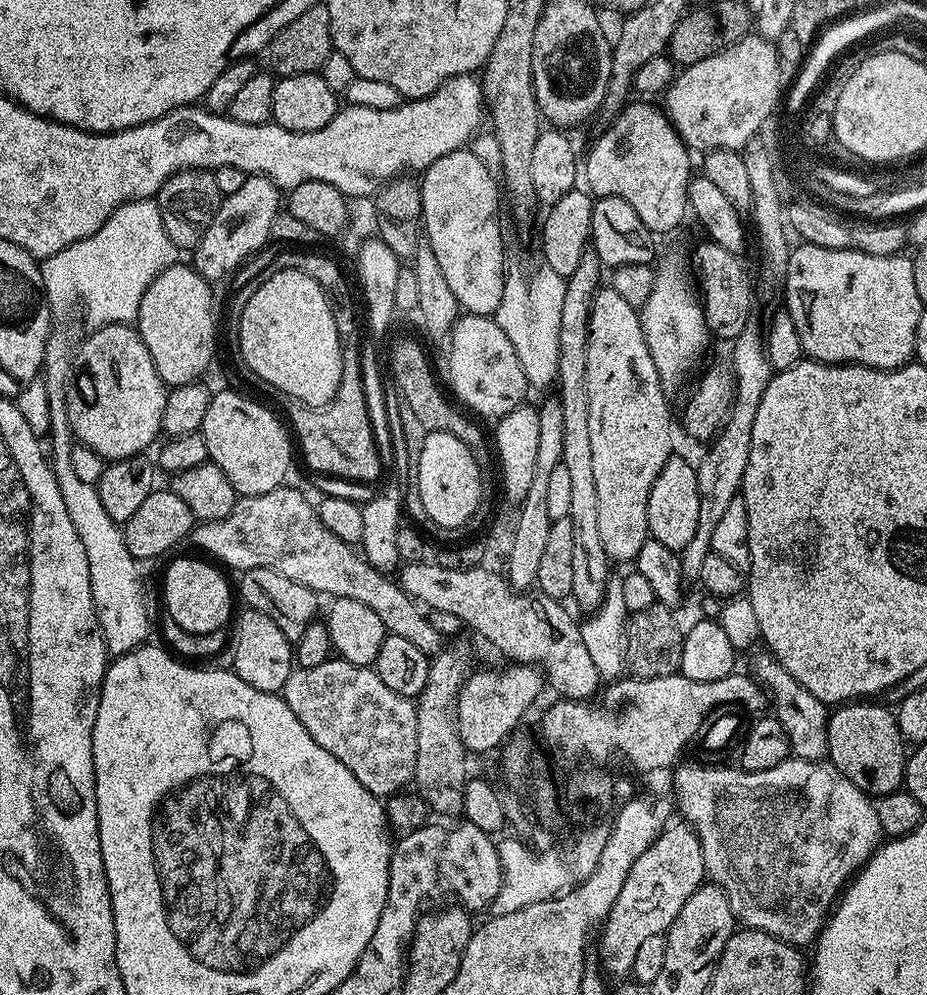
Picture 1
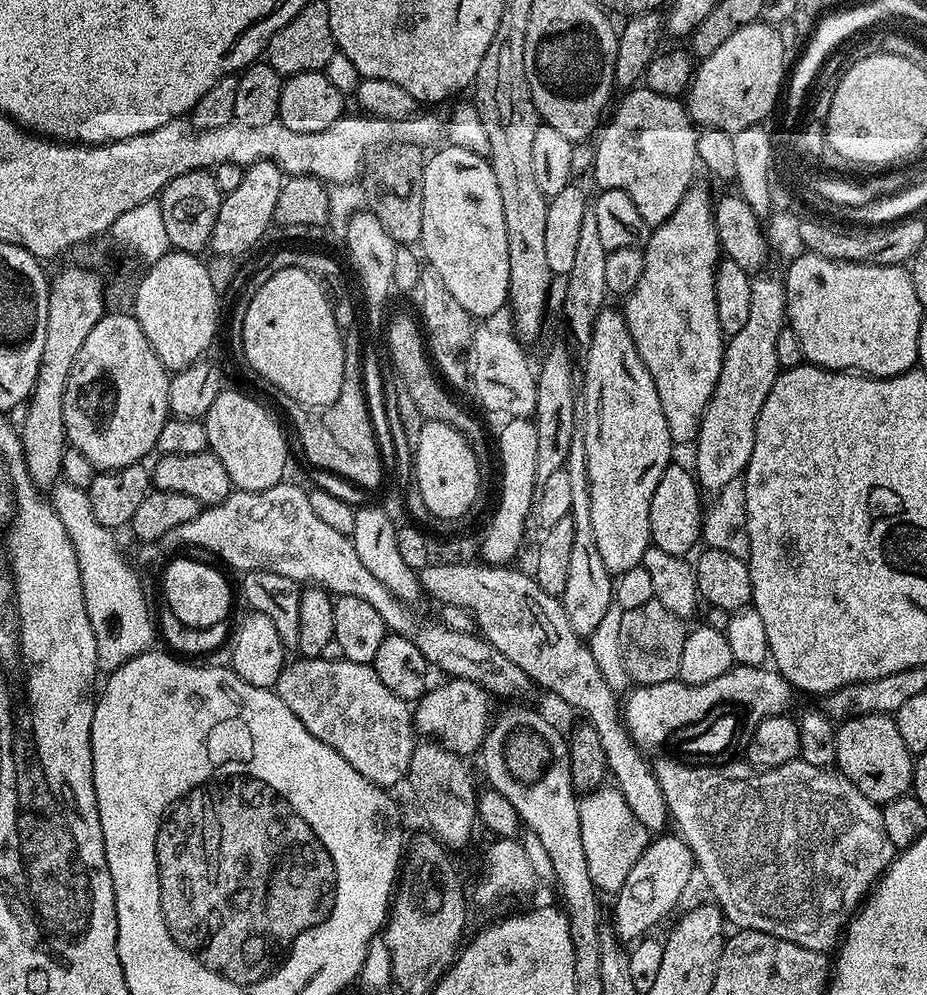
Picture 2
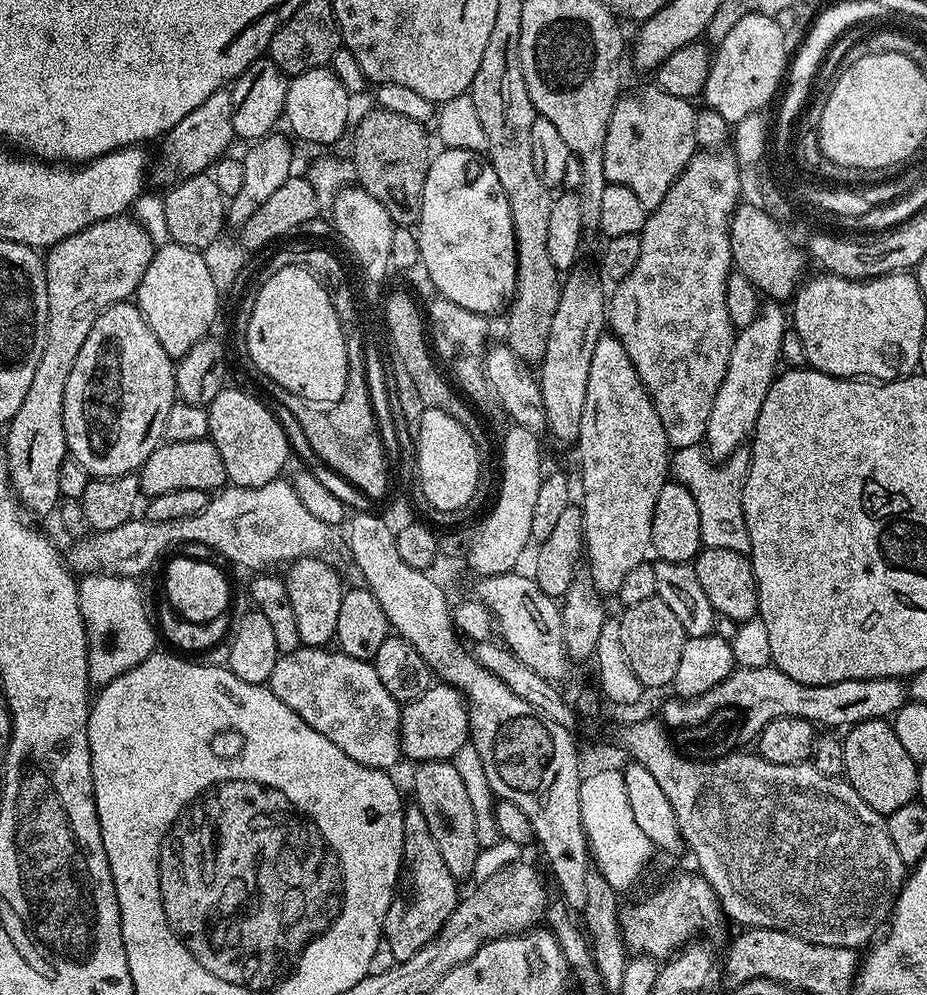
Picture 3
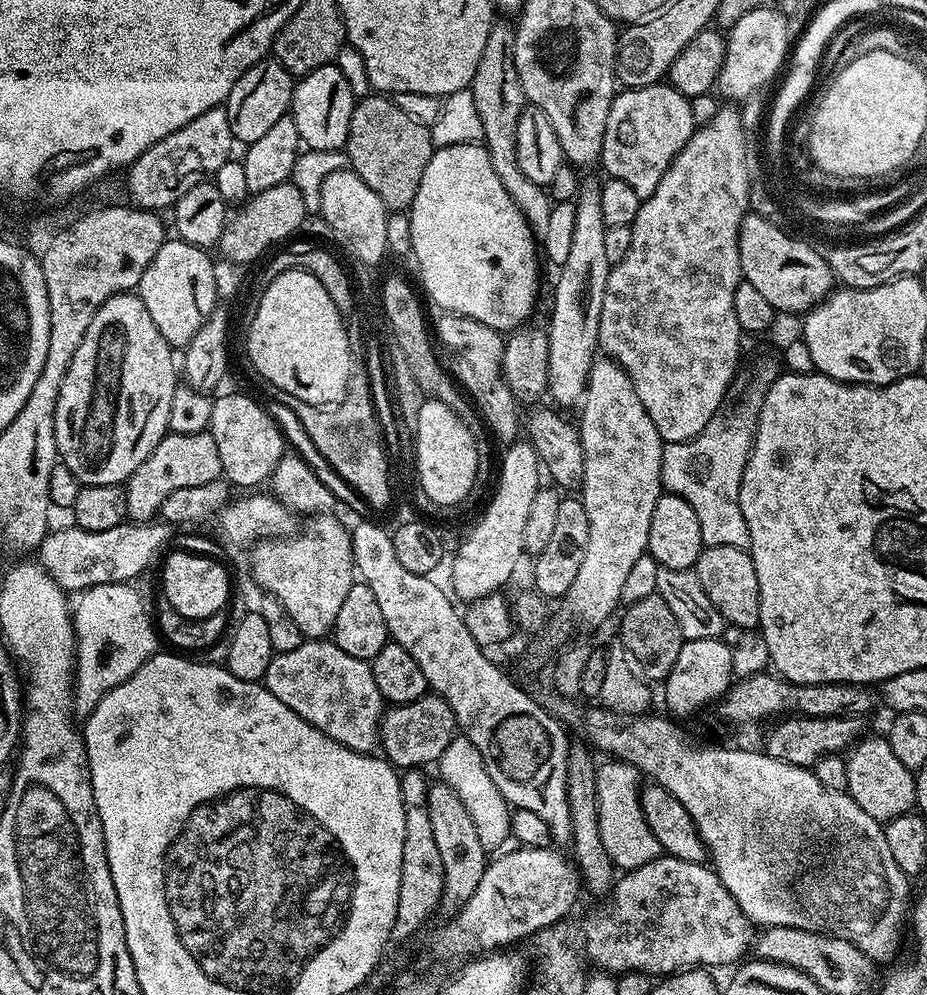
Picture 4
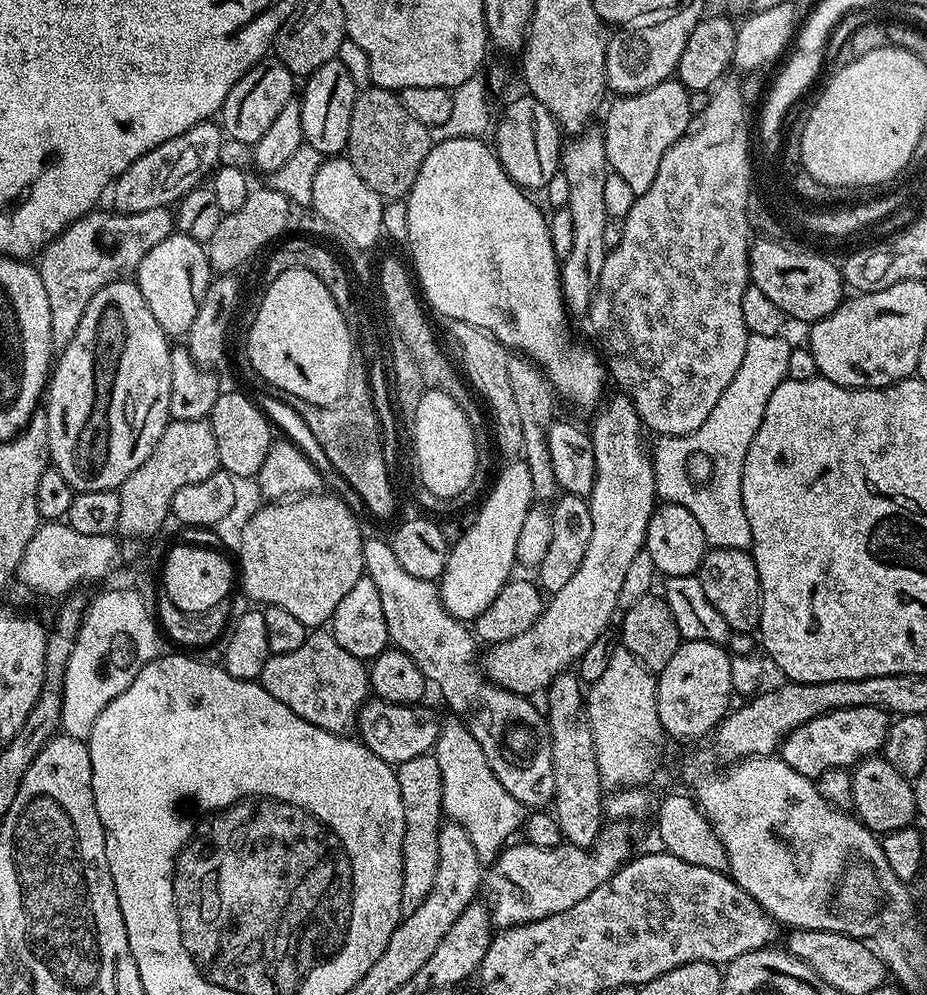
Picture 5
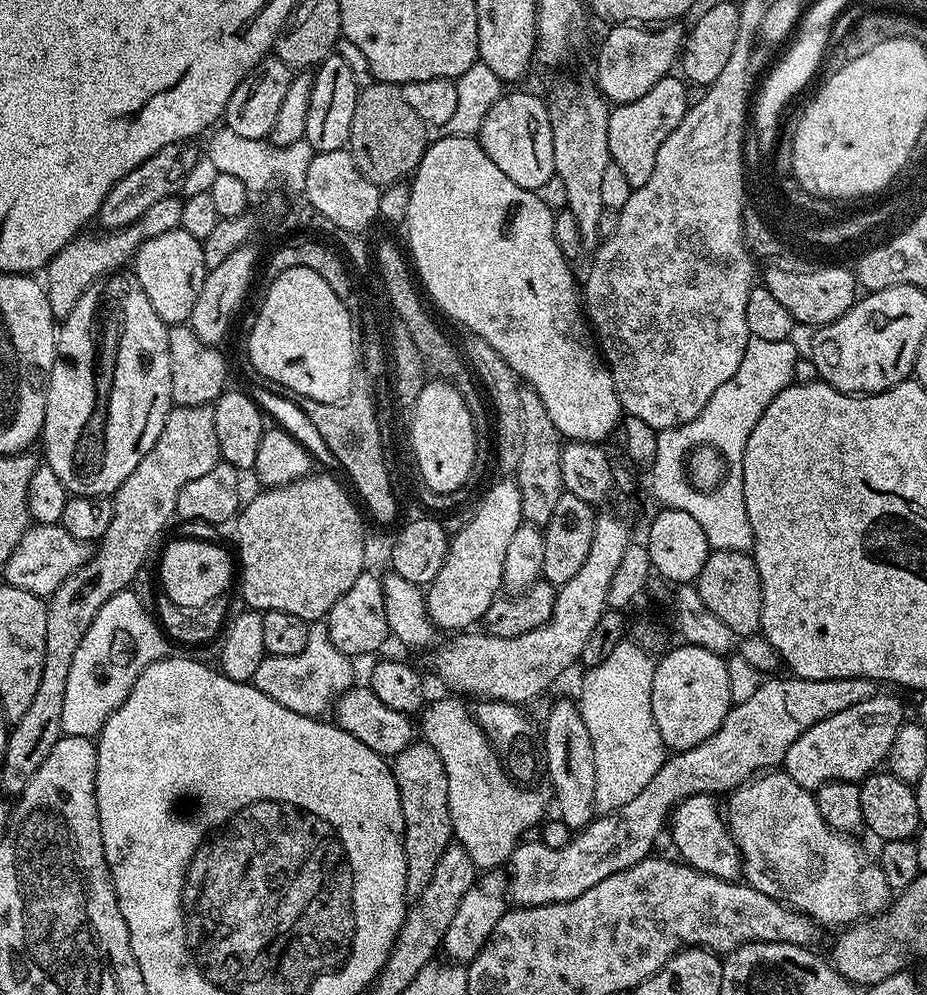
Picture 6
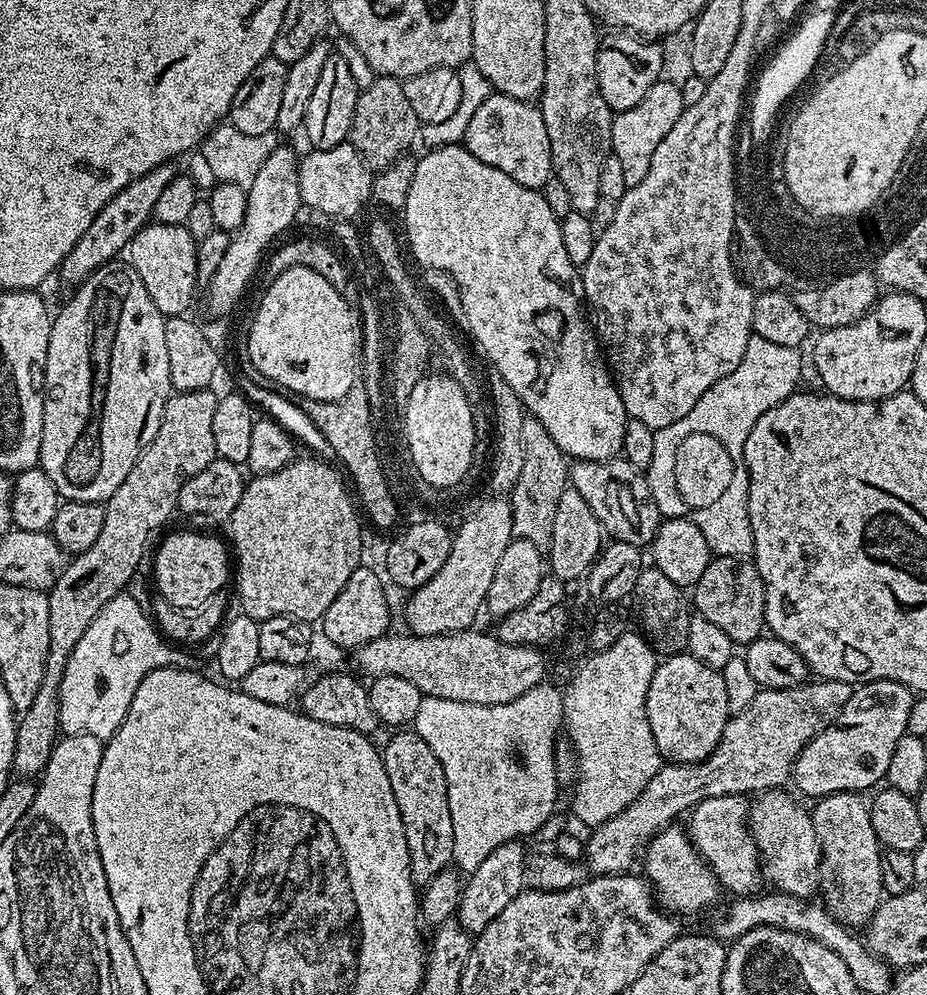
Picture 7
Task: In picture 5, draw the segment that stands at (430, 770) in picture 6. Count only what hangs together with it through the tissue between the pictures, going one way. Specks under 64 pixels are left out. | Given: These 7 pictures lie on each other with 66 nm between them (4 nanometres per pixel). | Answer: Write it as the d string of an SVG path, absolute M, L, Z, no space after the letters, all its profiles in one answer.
M435 755L410 758L410 762L402 762L395 769L398 790L402 794L402 814L404 815L404 837L402 838L402 902L401 913L407 914L422 906L422 898L430 894L430 886L434 886L434 874L438 874L438 834L441 824L445 823L446 813L442 798L442 770L438 766Z

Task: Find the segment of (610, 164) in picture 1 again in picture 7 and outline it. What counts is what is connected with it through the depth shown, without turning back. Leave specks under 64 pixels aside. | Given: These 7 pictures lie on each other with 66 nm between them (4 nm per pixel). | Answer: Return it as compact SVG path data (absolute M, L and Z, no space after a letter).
M661 78L654 82L654 86L650 86L650 90L646 90L638 106L630 106L630 110L622 110L613 115L611 155L618 158L628 189L638 186L638 182L646 178L650 170L650 158L654 158L658 142L670 134L670 129L674 127L674 122L678 122L685 107L681 85L671 84L667 78Z

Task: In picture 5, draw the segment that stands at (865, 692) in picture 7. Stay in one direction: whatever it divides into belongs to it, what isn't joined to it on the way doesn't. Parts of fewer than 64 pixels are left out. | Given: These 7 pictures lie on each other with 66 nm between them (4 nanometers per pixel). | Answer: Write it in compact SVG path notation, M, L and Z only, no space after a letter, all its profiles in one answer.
M854 706L853 708L833 708L824 716L799 724L790 735L780 743L779 759L786 762L798 774L815 778L831 768L847 768L861 760L879 753L888 737L889 713L875 706Z

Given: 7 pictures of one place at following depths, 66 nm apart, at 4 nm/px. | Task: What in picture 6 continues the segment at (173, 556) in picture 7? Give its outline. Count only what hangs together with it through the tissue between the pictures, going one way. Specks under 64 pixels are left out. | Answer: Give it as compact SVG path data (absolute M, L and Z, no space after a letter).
M172 540L160 556L160 584L163 595L170 597L178 606L206 606L214 598L225 595L234 584L234 560L220 544L208 540Z

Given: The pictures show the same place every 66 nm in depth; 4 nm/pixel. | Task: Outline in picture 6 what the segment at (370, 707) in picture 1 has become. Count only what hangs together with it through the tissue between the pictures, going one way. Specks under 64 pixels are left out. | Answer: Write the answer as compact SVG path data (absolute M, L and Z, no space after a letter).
M312 622L308 626L308 641L302 654L265 655L258 670L254 670L250 683L266 698L274 698L274 702L286 706L286 710L320 718L325 715L324 710L333 705L337 696L353 687L352 664L353 661L330 642L327 623Z

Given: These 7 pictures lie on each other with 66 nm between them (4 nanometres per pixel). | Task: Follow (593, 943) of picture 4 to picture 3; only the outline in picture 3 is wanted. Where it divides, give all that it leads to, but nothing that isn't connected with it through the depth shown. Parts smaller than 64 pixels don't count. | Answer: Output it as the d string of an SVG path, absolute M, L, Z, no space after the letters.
M684 872L681 876L670 877L661 888L654 889L649 896L642 897L637 904L632 904L629 908L627 905L620 918L620 933L624 936L624 947L629 953L653 958L671 958L697 938L714 935L722 922L724 923L723 908L710 882L706 882L699 874L691 876L690 873Z

